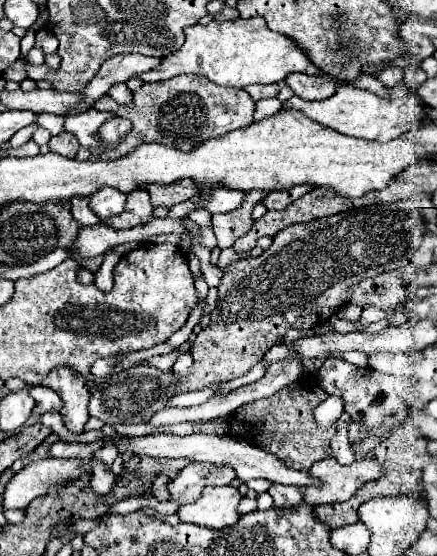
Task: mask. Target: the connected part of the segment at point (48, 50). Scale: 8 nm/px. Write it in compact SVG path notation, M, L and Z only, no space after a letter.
M42 28L42 30L36 32L35 45L44 50L44 56L46 56L46 54L54 54L54 52L58 50L58 40L56 40L54 34L50 34L46 28Z

